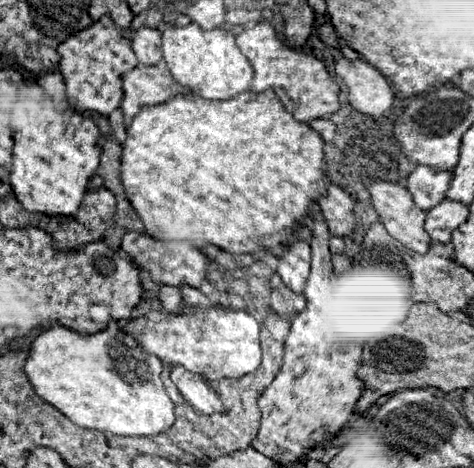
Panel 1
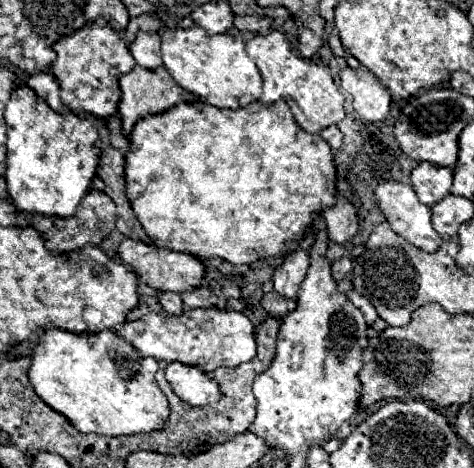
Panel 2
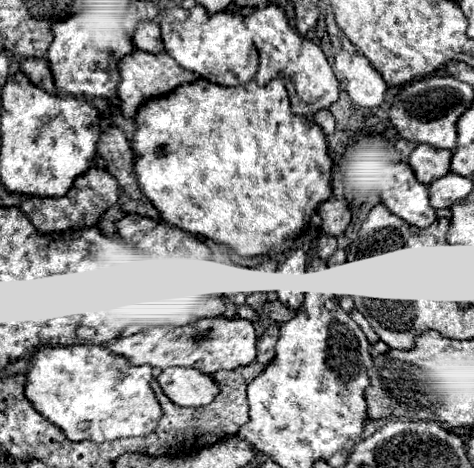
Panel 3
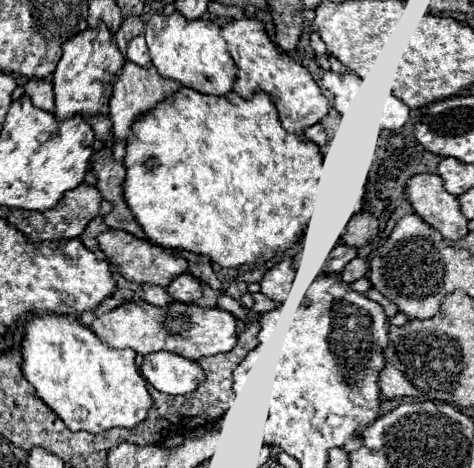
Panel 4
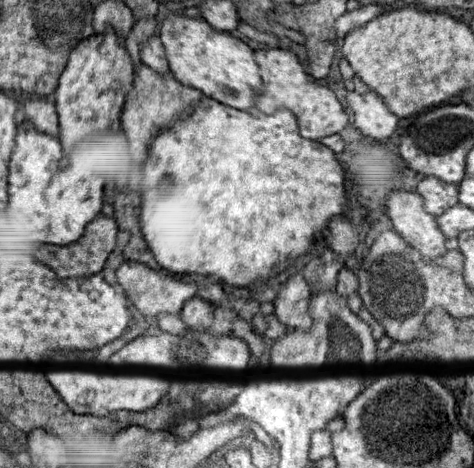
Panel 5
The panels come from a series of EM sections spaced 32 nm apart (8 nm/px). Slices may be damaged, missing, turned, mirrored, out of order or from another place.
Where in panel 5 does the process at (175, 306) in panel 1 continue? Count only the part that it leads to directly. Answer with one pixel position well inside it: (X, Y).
(172, 323)

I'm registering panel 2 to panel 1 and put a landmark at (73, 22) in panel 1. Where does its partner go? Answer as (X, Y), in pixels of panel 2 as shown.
(66, 21)

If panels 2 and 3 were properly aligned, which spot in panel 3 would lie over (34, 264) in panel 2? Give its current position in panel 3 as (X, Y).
(20, 242)

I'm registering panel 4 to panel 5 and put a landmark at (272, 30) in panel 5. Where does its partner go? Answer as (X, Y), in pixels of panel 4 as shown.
(238, 0)

